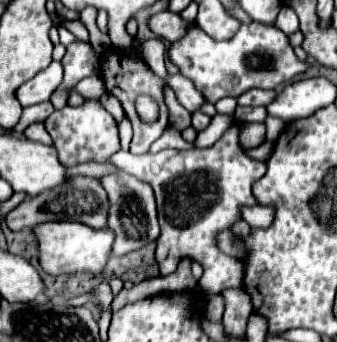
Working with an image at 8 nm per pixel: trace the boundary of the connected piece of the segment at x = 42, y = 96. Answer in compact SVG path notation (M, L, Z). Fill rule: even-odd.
M51 62L45 70L41 70L35 78L27 80L19 90L17 90L17 100L23 106L31 106L43 100L49 100L51 94L57 90L57 86L63 80L63 68L61 62Z

